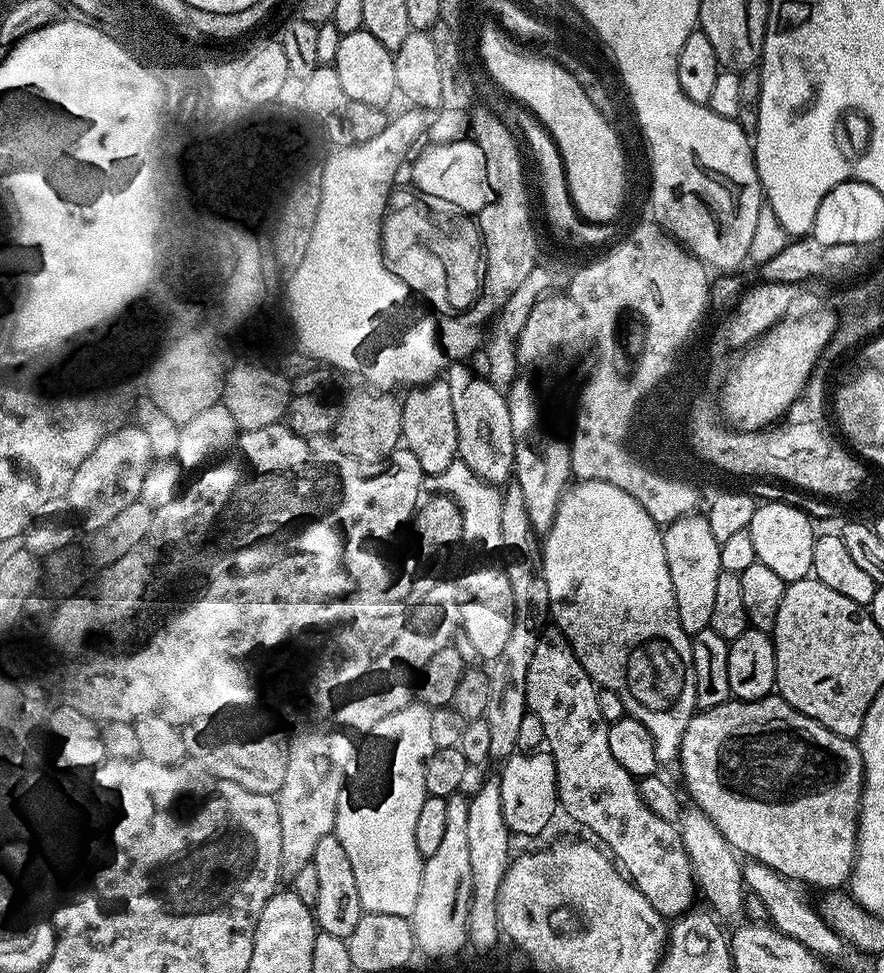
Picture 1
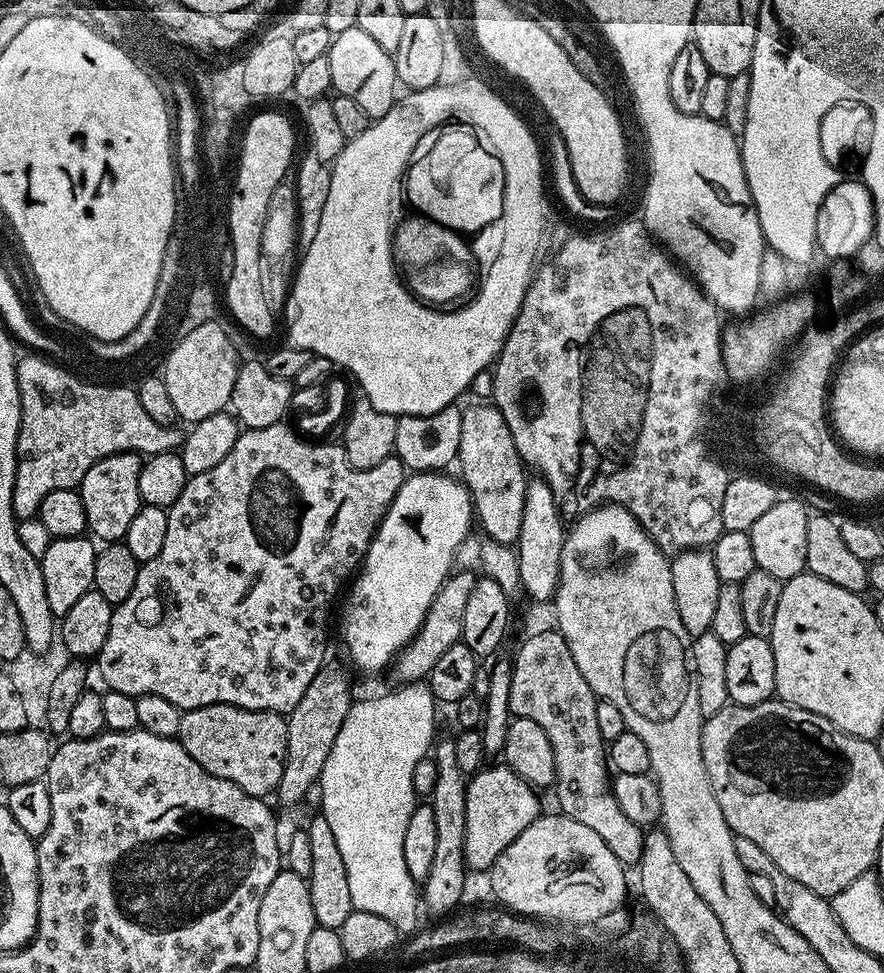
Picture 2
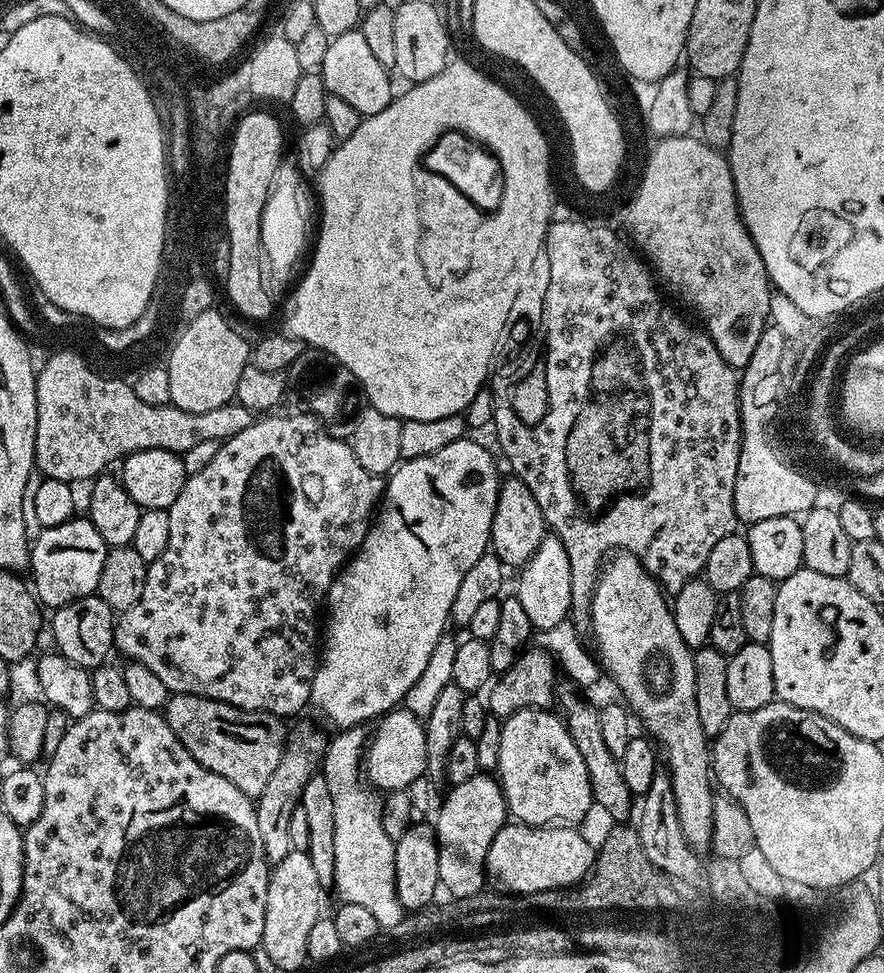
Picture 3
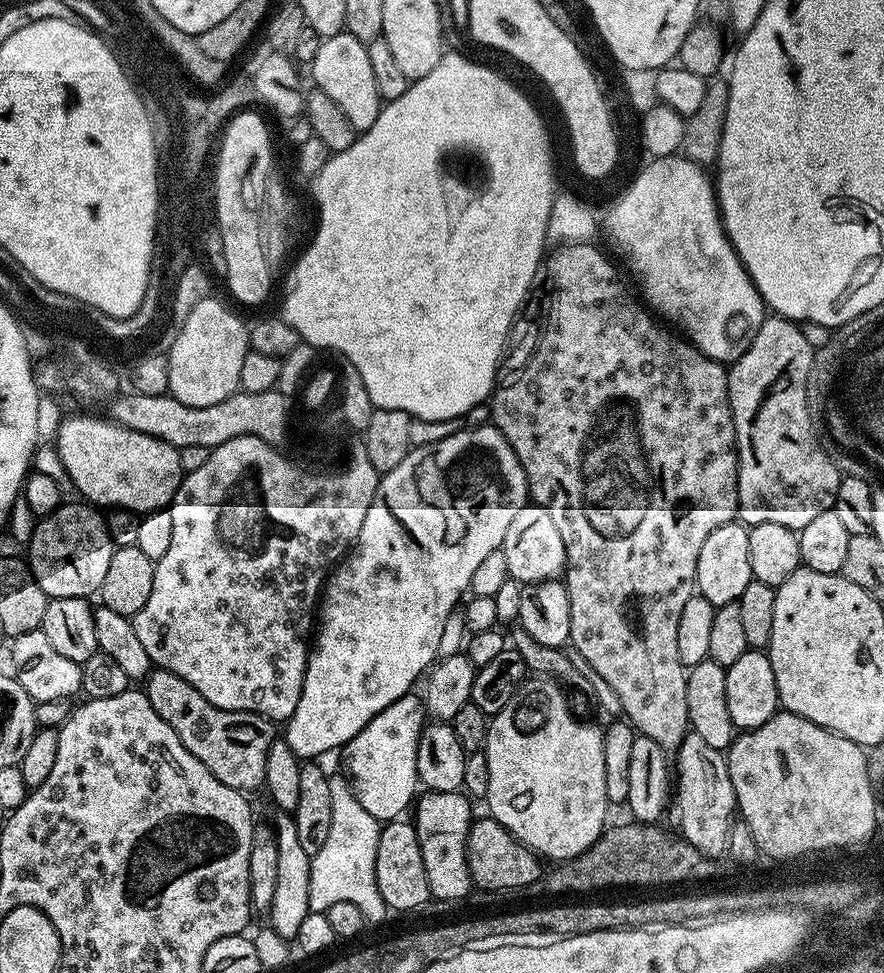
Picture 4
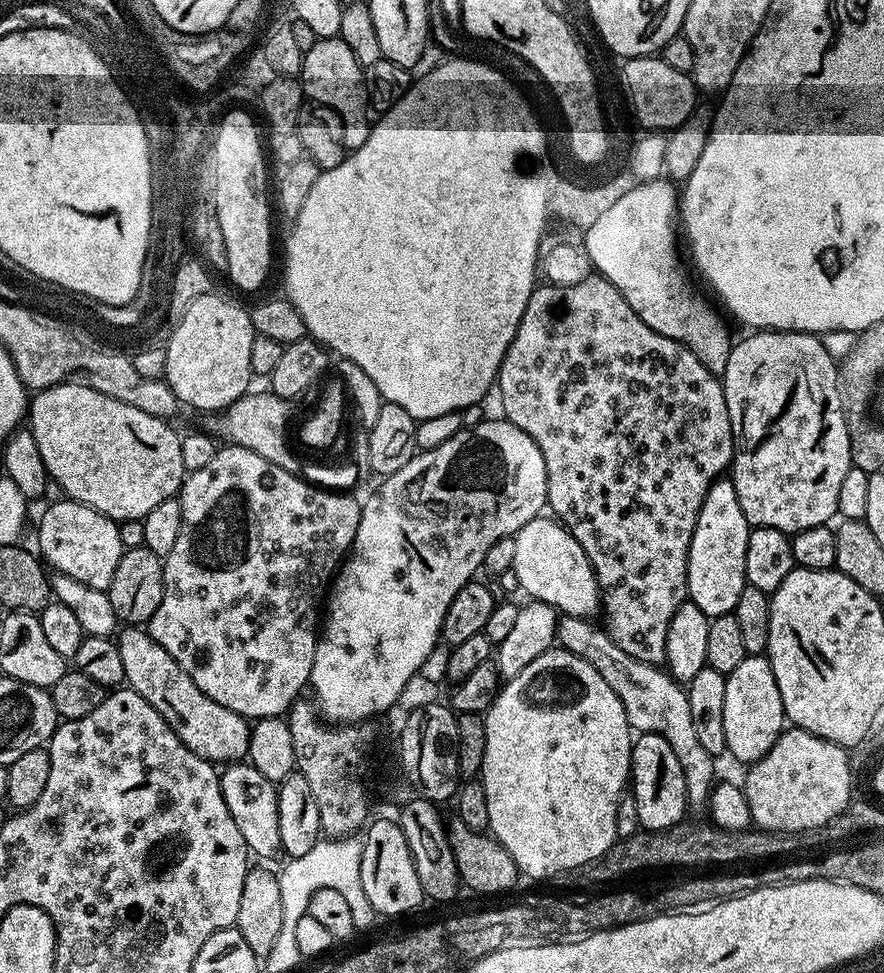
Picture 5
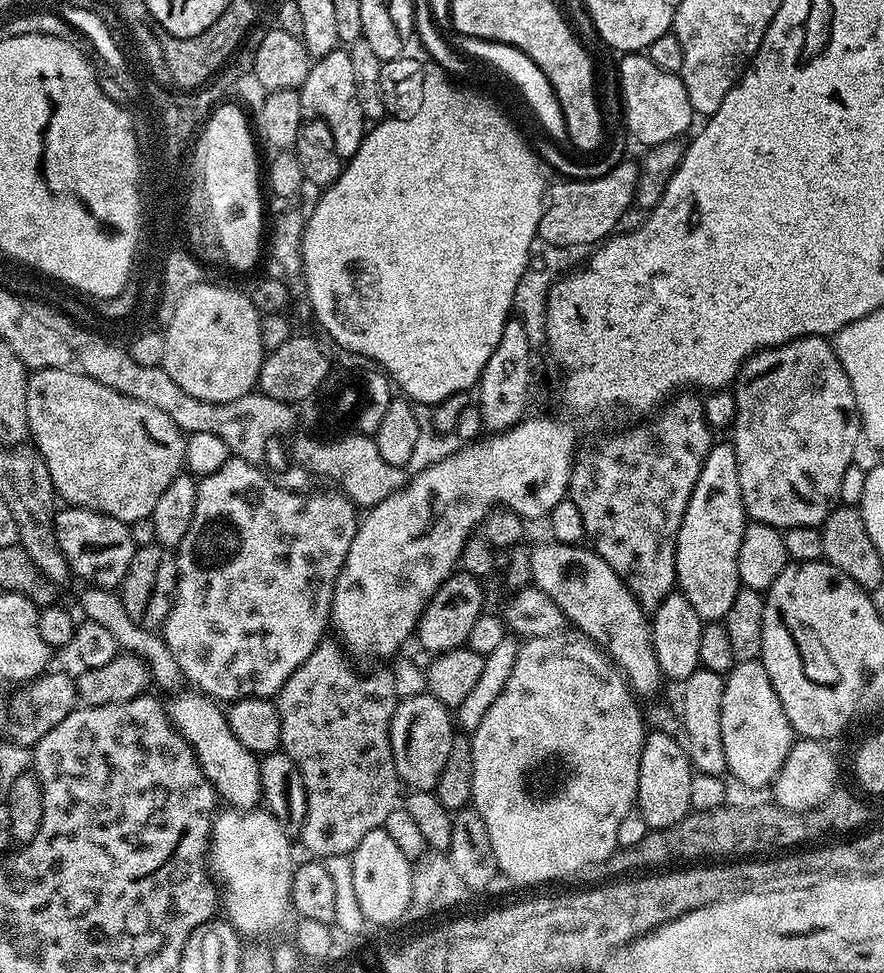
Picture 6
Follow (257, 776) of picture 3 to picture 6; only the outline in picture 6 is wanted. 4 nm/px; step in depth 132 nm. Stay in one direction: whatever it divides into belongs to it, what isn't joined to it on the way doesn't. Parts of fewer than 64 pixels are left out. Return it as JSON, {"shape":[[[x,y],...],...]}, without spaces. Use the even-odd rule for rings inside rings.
{"shape":[[[84,586],[84,589],[80,592],[80,608],[84,611],[82,613],[83,619],[90,622],[99,622],[106,630],[110,630],[114,642],[118,642],[121,650],[142,658],[142,662],[148,667],[151,683],[155,687],[156,684],[160,688],[172,688],[171,690],[181,687],[180,667],[178,662],[174,662],[174,654],[170,654],[163,635],[159,631],[146,630],[142,626],[138,626],[138,622],[133,622],[130,619],[130,614],[126,614],[126,606],[122,606],[119,591],[110,588]]]}

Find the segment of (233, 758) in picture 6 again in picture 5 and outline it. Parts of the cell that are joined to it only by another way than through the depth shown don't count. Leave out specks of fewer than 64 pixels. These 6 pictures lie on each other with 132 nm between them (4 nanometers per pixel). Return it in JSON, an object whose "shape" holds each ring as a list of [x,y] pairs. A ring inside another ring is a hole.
{"shape":[[[233,762],[220,772],[220,785],[222,786],[222,798],[226,798],[226,810],[234,817],[234,823],[238,825],[238,831],[242,838],[246,838],[246,846],[253,857],[256,856],[280,856],[282,852],[282,837],[278,834],[278,794],[277,785],[266,774],[258,774],[254,766],[247,762]]]}

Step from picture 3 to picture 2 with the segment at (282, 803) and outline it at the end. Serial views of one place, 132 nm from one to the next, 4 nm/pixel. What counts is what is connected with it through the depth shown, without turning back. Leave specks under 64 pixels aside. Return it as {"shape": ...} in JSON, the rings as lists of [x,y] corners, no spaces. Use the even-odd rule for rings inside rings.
{"shape":[[[325,666],[318,674],[314,674],[314,682],[306,686],[302,702],[298,702],[298,706],[294,706],[291,712],[287,713],[287,756],[283,764],[282,778],[274,793],[284,805],[292,806],[302,801],[310,788],[315,787],[330,749],[334,746],[334,738],[338,738],[338,730],[342,730],[342,722],[346,722],[346,714],[353,703],[352,684],[348,681],[347,674],[340,668]]]}

